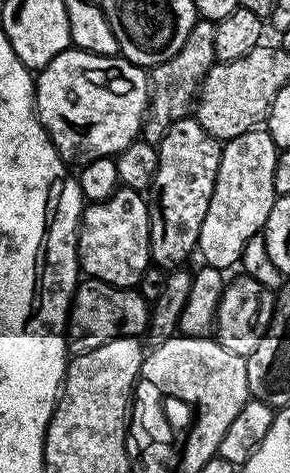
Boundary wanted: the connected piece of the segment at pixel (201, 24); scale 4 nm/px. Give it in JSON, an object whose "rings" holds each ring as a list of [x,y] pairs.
{"rings":[[[198,20],[195,28],[191,28],[191,36],[187,36],[187,44],[183,44],[183,48],[179,48],[179,52],[175,52],[171,60],[163,60],[163,64],[154,66],[148,71],[149,105],[140,133],[140,137],[147,144],[160,146],[171,124],[190,117],[201,92],[201,81],[217,62],[215,56],[216,27],[216,22]]]}

